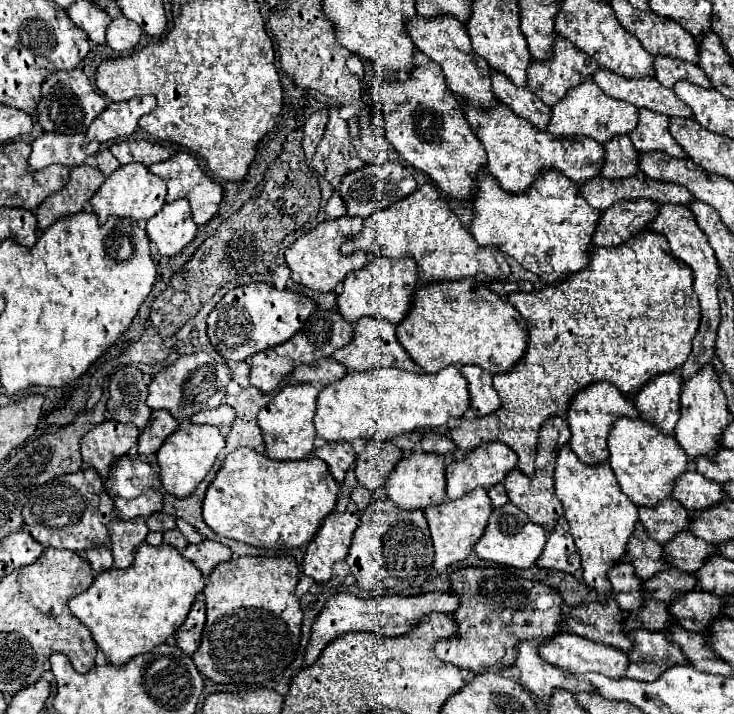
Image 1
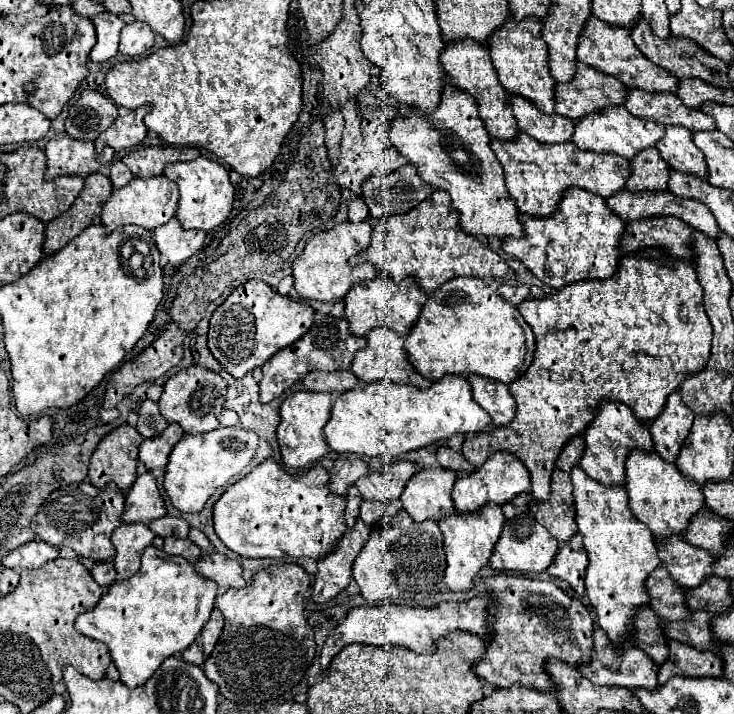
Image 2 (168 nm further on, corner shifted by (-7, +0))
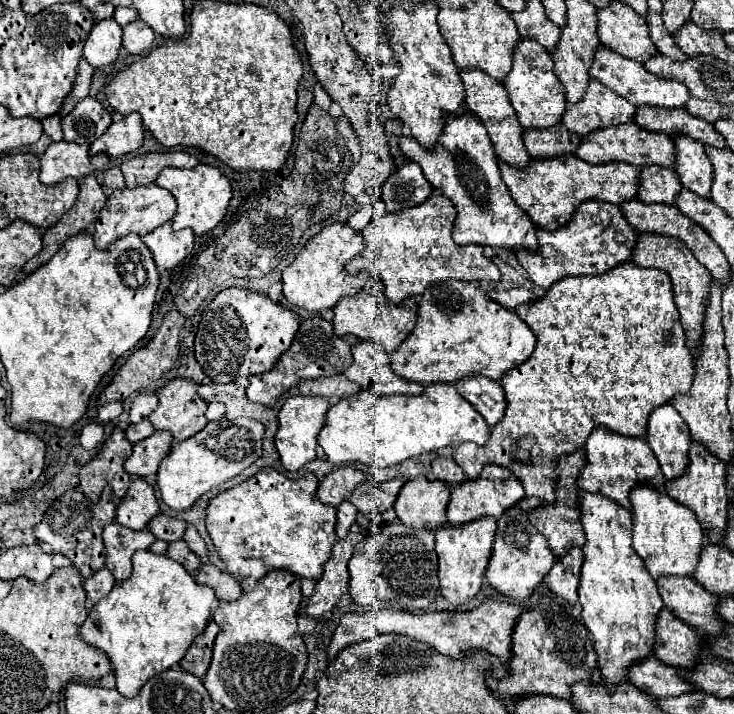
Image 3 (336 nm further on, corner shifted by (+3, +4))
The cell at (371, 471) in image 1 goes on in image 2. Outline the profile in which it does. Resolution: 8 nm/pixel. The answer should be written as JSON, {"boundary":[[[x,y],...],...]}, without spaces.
{"boundary":[[[397,458],[391,464],[385,464],[383,470],[365,474],[355,484],[365,500],[389,502],[401,496],[409,478],[417,472],[417,466],[407,458]]]}

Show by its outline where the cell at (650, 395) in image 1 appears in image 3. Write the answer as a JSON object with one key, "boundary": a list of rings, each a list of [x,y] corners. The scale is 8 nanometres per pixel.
{"boundary":[[[673,404],[653,410],[647,426],[647,442],[667,480],[681,478],[687,472],[691,438]]]}

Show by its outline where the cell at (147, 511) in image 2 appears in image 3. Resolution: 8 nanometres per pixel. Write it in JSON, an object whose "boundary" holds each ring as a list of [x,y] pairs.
{"boundary":[[[133,480],[129,492],[117,506],[117,522],[131,530],[145,530],[147,524],[159,514],[159,504],[153,488],[143,480]]]}

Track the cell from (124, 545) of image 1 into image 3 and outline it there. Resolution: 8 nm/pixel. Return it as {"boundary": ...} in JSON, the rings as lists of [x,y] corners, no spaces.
{"boundary":[[[111,522],[103,530],[103,542],[107,552],[107,568],[113,572],[115,580],[127,580],[131,576],[131,558],[137,550],[149,548],[155,536],[149,530],[129,530],[117,522]]]}

